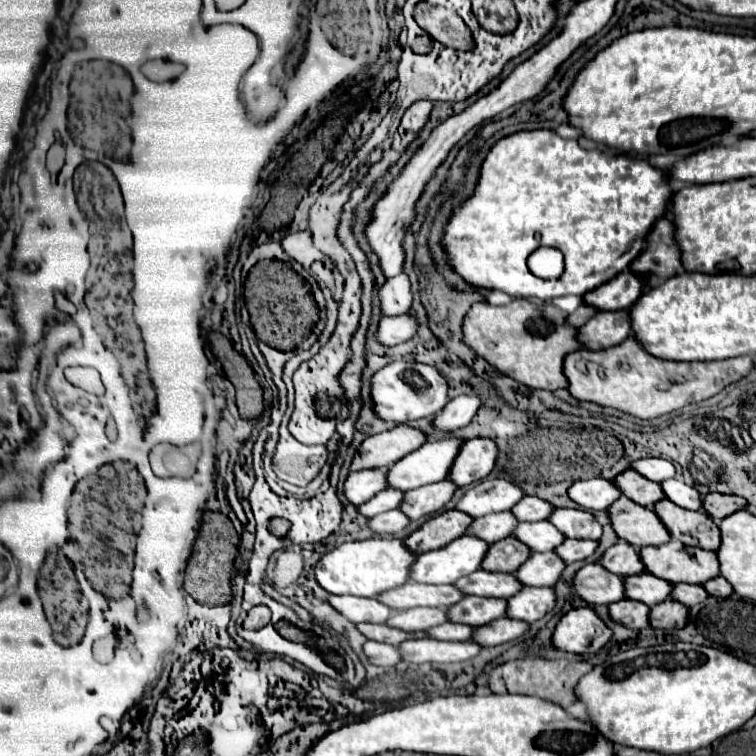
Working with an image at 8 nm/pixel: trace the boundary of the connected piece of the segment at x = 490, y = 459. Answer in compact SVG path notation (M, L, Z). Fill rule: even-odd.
M476 437L464 441L460 453L450 469L450 481L458 487L466 487L474 481L484 479L496 465L498 459L498 445L488 437Z

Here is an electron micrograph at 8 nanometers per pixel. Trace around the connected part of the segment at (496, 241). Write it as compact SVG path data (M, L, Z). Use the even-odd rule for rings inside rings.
M552 129L520 131L500 139L490 149L472 199L452 215L446 227L444 247L450 253L452 267L474 287L500 289L510 297L538 297L542 301L562 295L582 297L628 269L630 261L642 253L646 233L650 233L654 221L668 213L672 195L668 173L652 167L648 159L582 149L576 139L562 139ZM538 245L556 247L564 253L566 269L560 279L544 281L524 267L524 261Z

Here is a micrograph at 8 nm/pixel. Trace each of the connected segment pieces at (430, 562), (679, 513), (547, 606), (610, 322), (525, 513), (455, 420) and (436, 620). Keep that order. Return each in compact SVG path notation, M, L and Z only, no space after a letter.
M464 533L462 537L450 541L450 545L442 549L418 555L416 563L412 565L410 579L432 585L456 583L460 577L480 569L486 551L486 541L482 541L480 537L470 537L470 533Z
M662 499L654 505L656 515L668 527L670 535L684 545L696 545L702 549L718 551L720 545L720 529L708 517L706 511L688 511L682 509L668 499Z
M524 587L508 601L508 617L534 623L556 607L554 587Z
M628 309L602 311L578 329L578 339L586 345L586 349L596 351L618 345L626 339L626 335L630 335L630 331L632 321Z
M526 495L518 505L514 505L512 513L518 521L542 521L550 517L550 511L554 511L554 505L550 505L546 499Z
M468 393L468 395L462 395L462 397L454 397L436 415L434 425L440 427L442 431L460 429L460 427L470 423L470 419L478 411L478 407L480 407L480 401L478 401L478 395L474 395L474 393Z
M418 607L418 609L408 609L408 611L398 611L388 619L388 625L406 629L406 631L428 631L430 627L442 625L448 621L446 609L436 609L436 607Z

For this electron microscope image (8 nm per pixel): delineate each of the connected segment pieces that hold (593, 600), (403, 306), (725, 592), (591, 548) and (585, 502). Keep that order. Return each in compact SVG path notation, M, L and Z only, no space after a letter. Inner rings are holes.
M588 563L576 573L574 589L588 605L610 605L624 599L624 577L608 573L598 563Z
M406 273L392 277L380 289L382 315L402 315L410 311L412 305L412 285Z
M720 575L714 577L714 579L710 579L710 581L706 581L704 587L708 589L710 595L716 595L716 597L728 597L728 595L734 593L734 589L728 585L728 581L722 579Z
M566 539L554 551L564 559L564 563L574 563L574 561L584 561L586 557L590 557L596 551L596 547L598 547L598 541Z
M596 477L586 481L576 481L568 489L568 495L584 509L608 509L614 501L622 497L622 491L614 481Z

